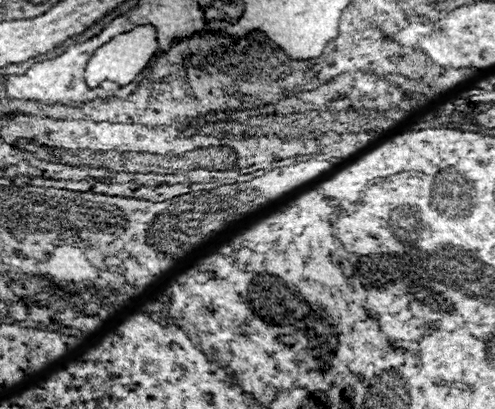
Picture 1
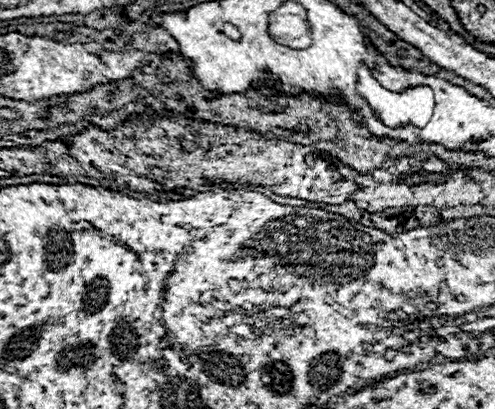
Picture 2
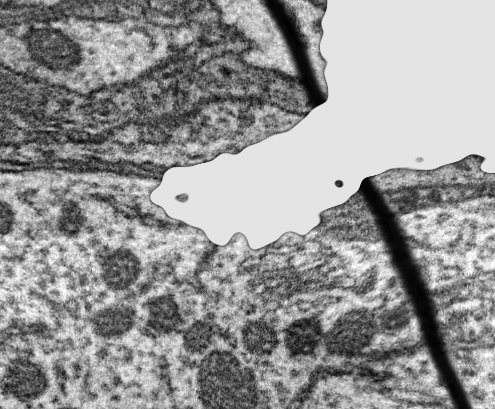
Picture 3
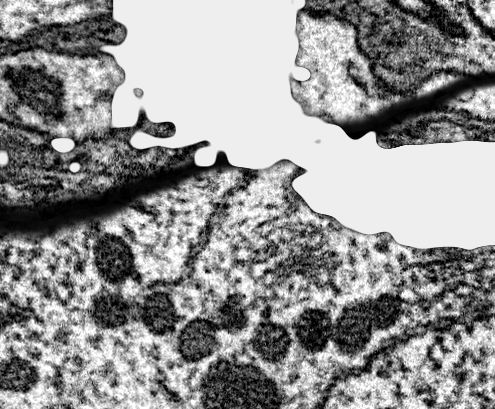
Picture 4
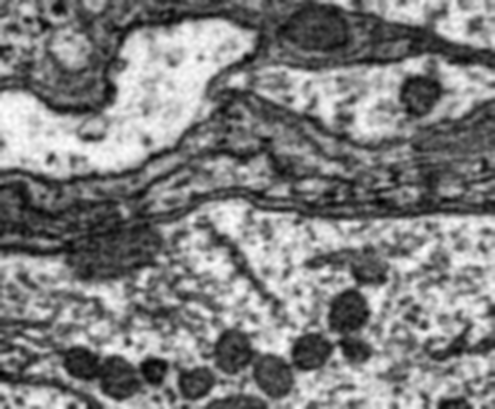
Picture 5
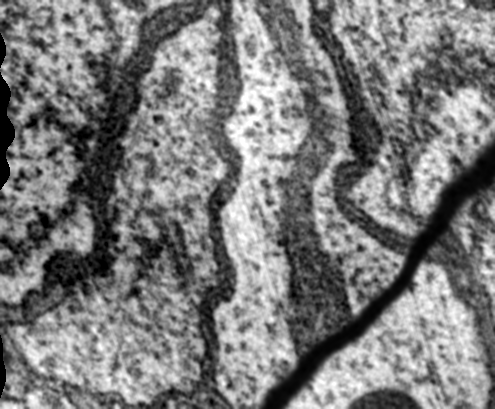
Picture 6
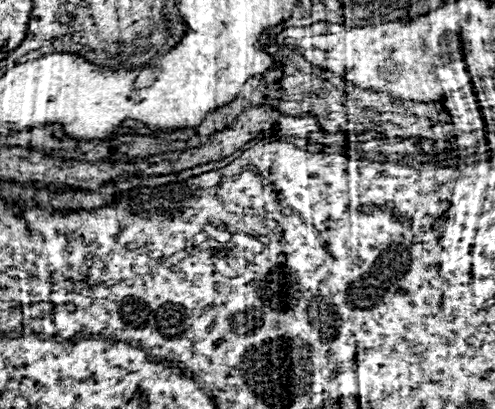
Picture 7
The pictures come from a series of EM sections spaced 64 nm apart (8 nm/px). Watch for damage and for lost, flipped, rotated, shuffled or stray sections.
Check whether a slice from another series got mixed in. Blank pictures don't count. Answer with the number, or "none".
6

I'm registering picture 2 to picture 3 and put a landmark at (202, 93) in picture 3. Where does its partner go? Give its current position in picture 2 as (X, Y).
(167, 123)

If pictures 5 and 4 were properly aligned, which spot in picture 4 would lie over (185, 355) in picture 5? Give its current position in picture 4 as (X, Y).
(282, 314)

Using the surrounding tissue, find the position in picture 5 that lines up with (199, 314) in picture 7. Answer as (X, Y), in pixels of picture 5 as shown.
(148, 377)

